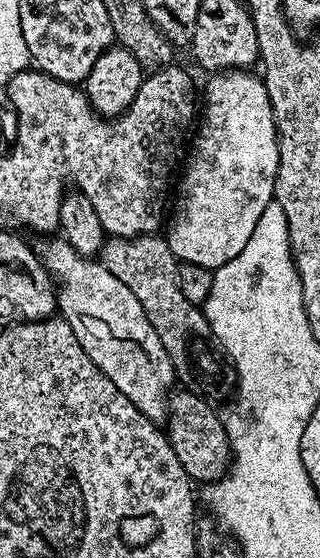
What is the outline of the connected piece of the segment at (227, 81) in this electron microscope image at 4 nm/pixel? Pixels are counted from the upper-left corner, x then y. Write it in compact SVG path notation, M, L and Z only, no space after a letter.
M230 69L212 76L205 87L205 120L201 123L201 136L193 143L185 176L181 179L181 200L173 215L167 238L169 248L181 263L203 265L216 269L227 265L231 257L243 253L243 245L251 241L263 209L274 202L277 166L279 165L279 145L277 126L271 109L271 97L265 88L265 80L260 74L252 75L249 69Z

